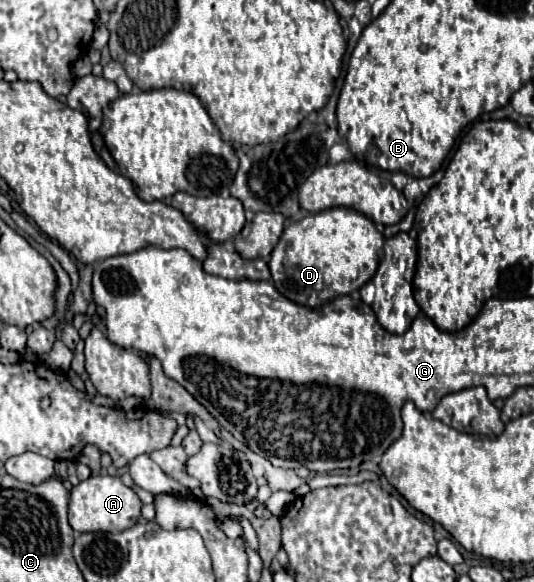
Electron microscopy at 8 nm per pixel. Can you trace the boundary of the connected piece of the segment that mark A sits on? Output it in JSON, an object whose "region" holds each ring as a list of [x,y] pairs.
{"region":[[[97,475],[73,487],[71,501],[69,501],[69,523],[79,533],[95,533],[95,531],[119,533],[137,523],[141,515],[141,507],[143,503],[137,497],[137,493],[131,487],[127,487],[119,477]]]}

